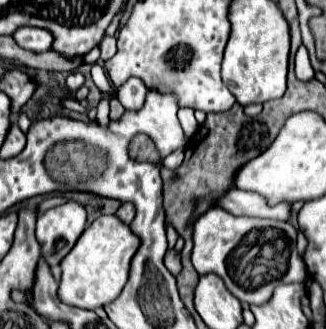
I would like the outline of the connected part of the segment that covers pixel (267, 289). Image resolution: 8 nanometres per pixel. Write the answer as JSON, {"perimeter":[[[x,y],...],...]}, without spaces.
{"perimeter":[[[215,207],[195,221],[193,237],[191,263],[197,273],[219,275],[241,303],[263,305],[271,299],[277,285],[307,279],[307,267],[297,255],[297,229],[291,223],[247,215],[235,217]]]}

